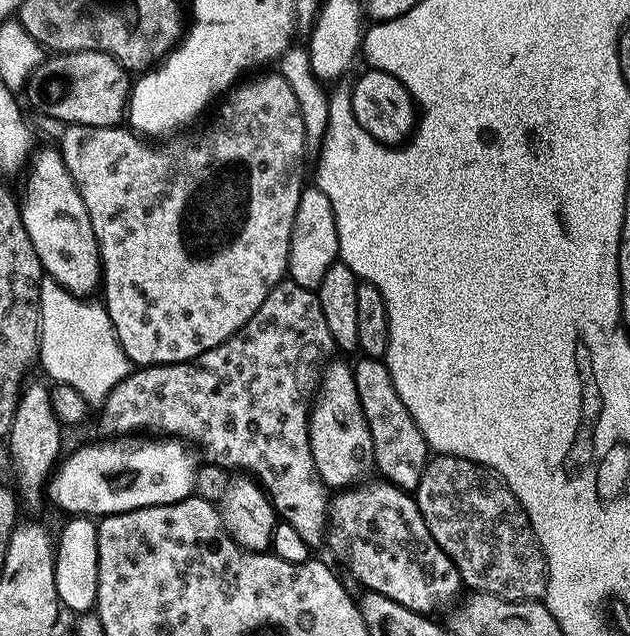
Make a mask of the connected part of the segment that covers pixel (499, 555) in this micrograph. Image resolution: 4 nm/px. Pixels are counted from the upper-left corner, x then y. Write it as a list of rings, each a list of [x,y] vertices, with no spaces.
[[[437,454],[430,457],[423,476],[415,491],[415,499],[423,520],[430,528],[431,536],[447,552],[455,564],[462,583],[478,594],[494,594],[512,602],[531,602],[544,599],[549,584],[549,571],[545,564],[545,553],[531,528],[527,512],[511,492],[506,482],[501,481],[493,471],[459,456]]]

